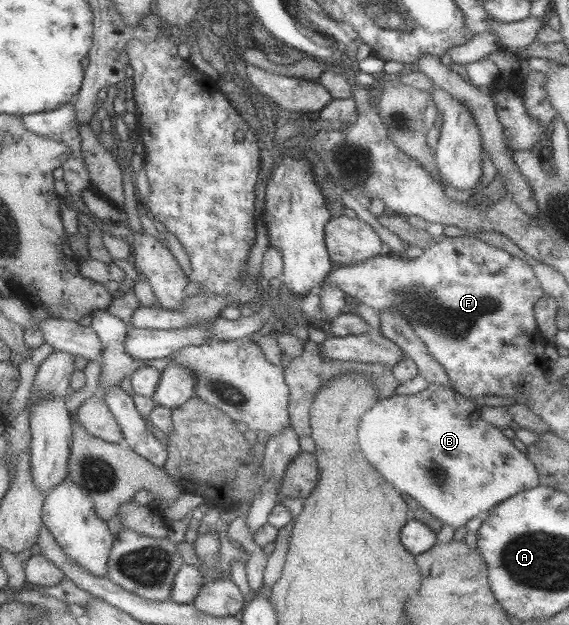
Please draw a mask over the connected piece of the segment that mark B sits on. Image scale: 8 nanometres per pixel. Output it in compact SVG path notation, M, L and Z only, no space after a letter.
M428 384L427 387L415 394L399 395L393 394L390 398L377 401L374 406L367 410L357 423L357 441L361 453L364 454L367 462L371 466L375 466L375 470L395 486L395 490L399 490L401 494L409 494L415 502L419 504L437 520L441 520L442 524L447 524L451 528L459 528L463 526L467 520L473 516L482 516L489 509L497 506L503 500L507 500L510 496L521 492L522 490L529 490L535 486L540 485L538 480L538 473L533 467L533 464L525 456L525 453L519 452L517 448L513 447L510 440L501 434L501 429L493 427L491 424L484 422L480 418L480 406L473 402L473 400L455 392L452 386L441 386L441 384Z

